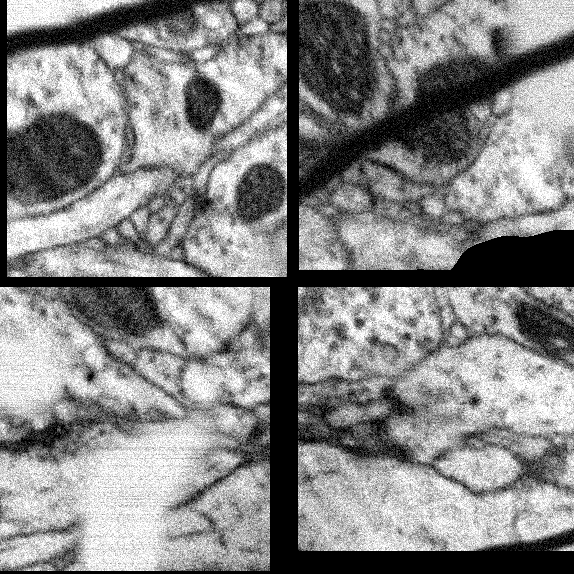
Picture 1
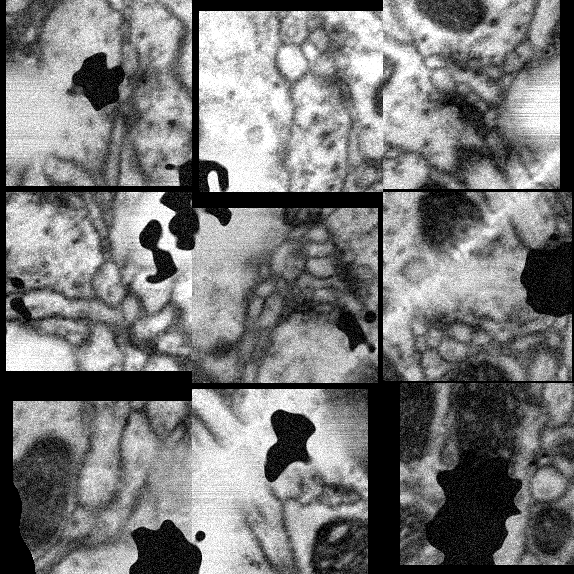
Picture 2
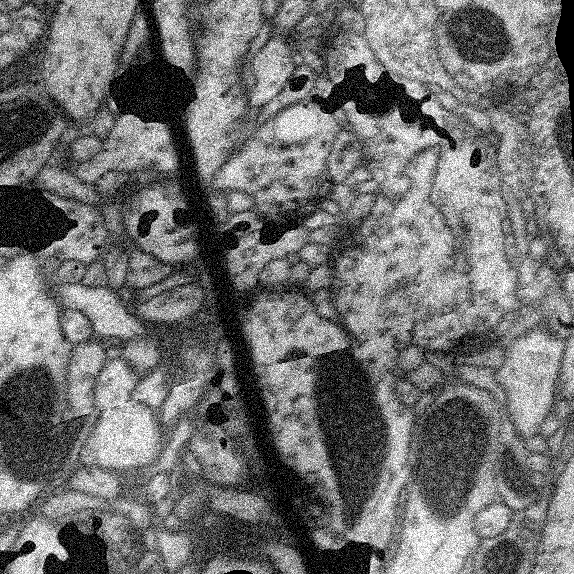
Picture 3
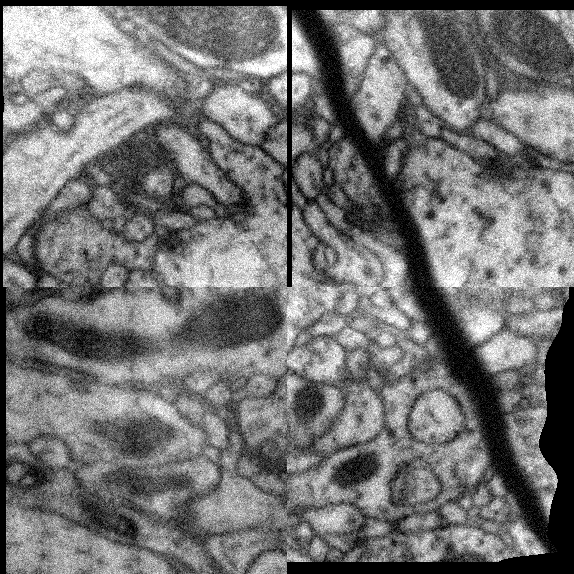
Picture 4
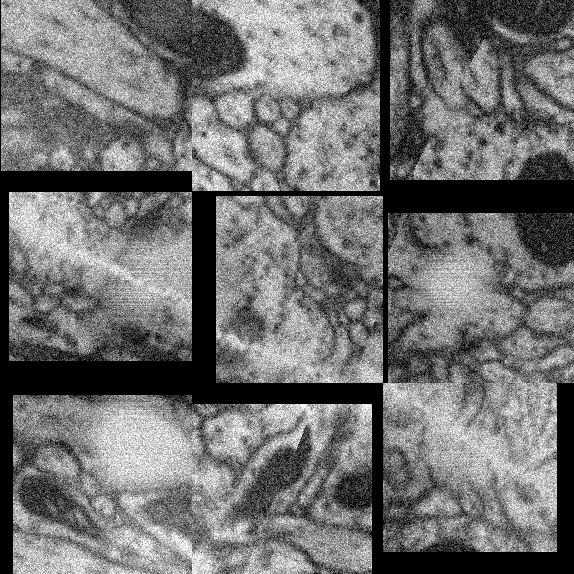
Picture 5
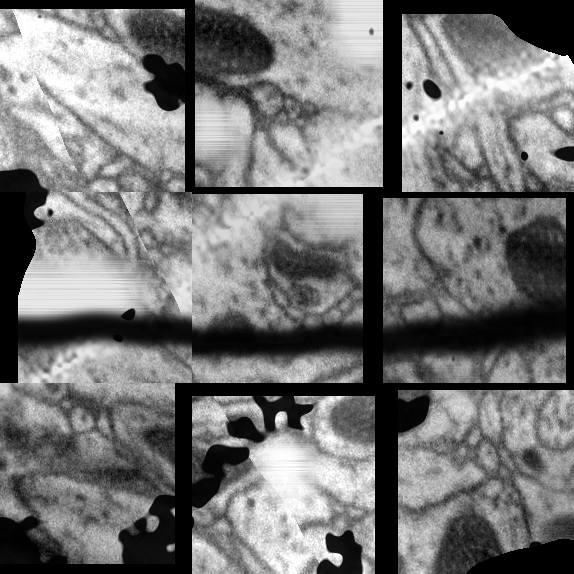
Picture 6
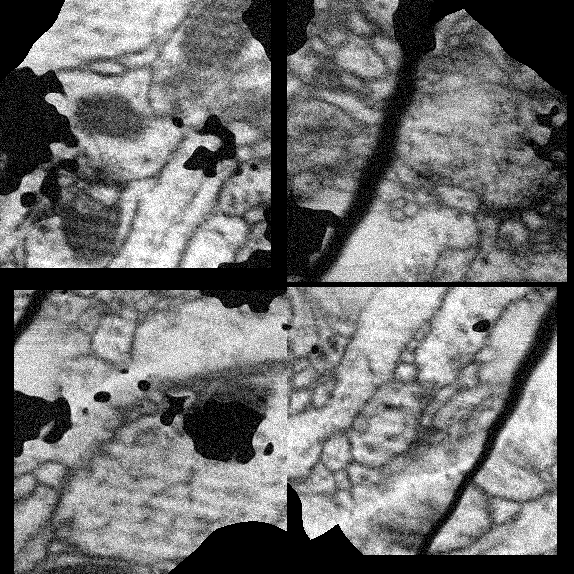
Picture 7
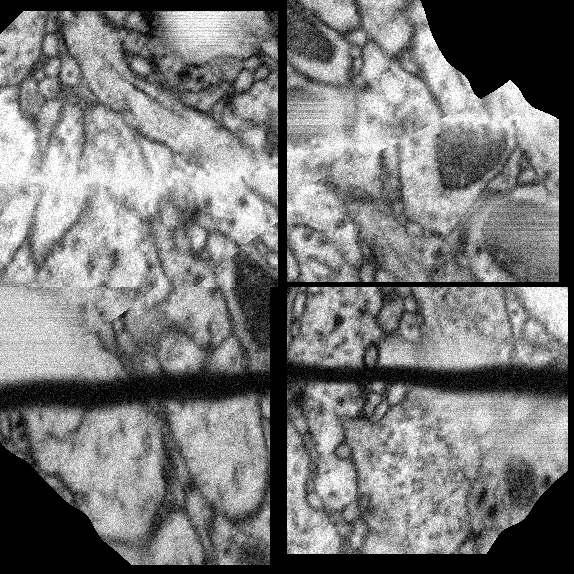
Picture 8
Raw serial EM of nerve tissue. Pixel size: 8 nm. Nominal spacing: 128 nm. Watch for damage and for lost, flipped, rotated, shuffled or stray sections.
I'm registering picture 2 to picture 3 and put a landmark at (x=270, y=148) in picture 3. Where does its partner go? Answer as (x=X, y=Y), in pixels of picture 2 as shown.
(x=292, y=151)

